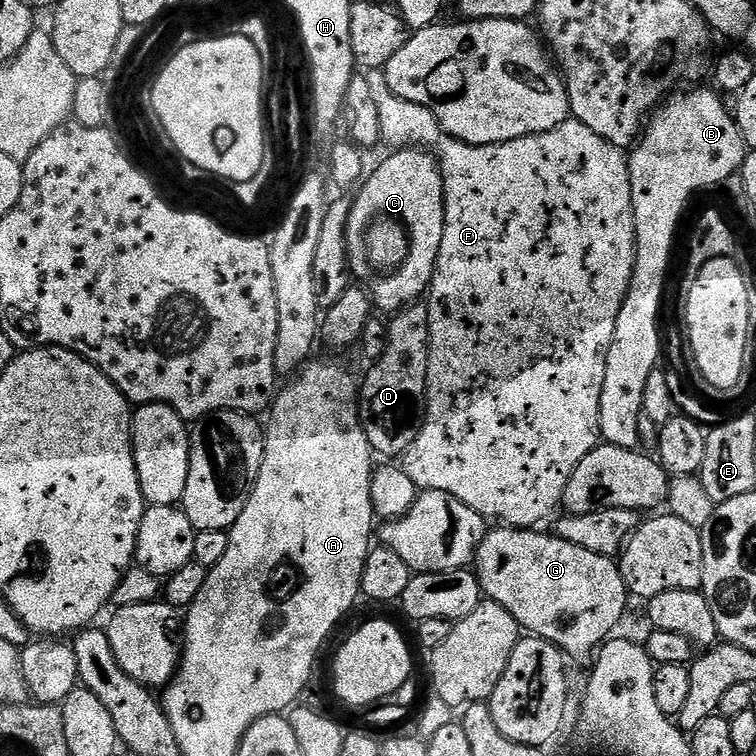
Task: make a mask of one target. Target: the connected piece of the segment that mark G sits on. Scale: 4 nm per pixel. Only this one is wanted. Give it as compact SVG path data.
M489 527L476 547L476 581L487 599L514 614L525 633L549 640L571 663L587 665L619 626L630 601L628 587L613 557L540 531Z

